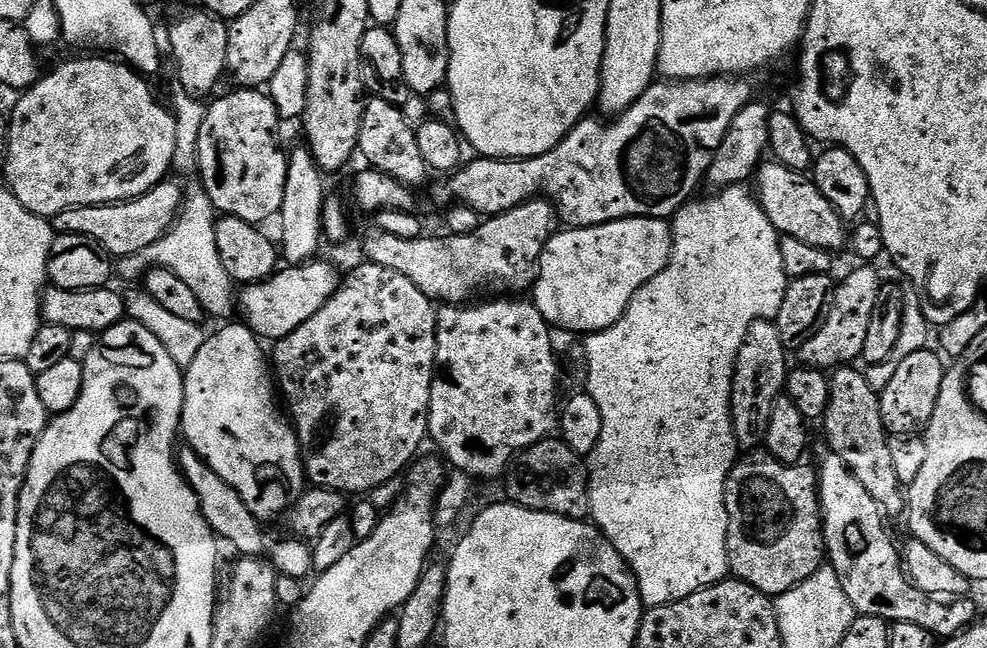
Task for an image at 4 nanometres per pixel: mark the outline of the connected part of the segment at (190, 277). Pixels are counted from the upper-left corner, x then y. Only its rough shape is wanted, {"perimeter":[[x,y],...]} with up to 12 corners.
{"perimeter":[[199,178],[183,181],[172,229],[119,257],[118,276],[165,268],[209,317],[237,311],[214,239],[218,219]]}

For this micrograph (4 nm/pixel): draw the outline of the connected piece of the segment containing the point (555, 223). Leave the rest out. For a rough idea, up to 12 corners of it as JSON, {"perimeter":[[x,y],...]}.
{"perimeter":[[547,198],[473,233],[372,230],[363,259],[434,302],[527,293],[562,221]]}

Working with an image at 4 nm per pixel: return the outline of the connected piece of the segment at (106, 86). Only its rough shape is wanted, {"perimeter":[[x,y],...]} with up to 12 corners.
{"perimeter":[[116,58],[19,97],[2,162],[34,214],[172,172],[176,117]]}

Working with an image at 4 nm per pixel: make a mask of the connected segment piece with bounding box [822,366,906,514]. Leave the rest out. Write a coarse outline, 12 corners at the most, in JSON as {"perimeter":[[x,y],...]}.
{"perimeter":[[835,369],[827,447],[885,513],[903,513],[879,391]]}

